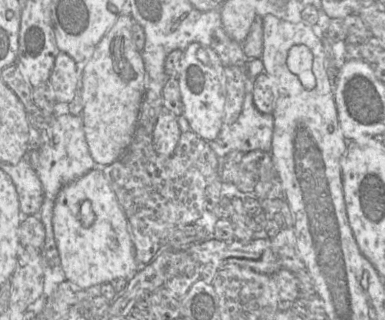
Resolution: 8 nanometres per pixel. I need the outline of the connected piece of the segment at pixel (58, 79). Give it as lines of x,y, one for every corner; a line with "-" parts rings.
66,53
55,58
48,83
58,104
68,104
78,89
78,67

